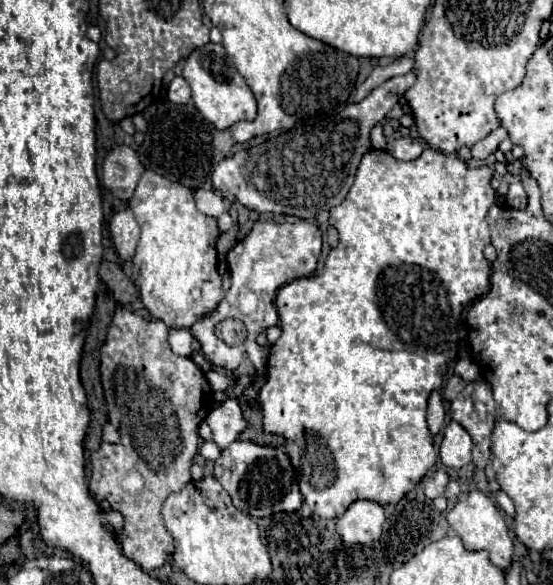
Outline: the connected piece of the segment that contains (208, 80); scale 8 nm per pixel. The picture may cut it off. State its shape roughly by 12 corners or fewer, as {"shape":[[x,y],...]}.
{"shape":[[225,47],[187,57],[195,107],[219,131],[257,117]]}

